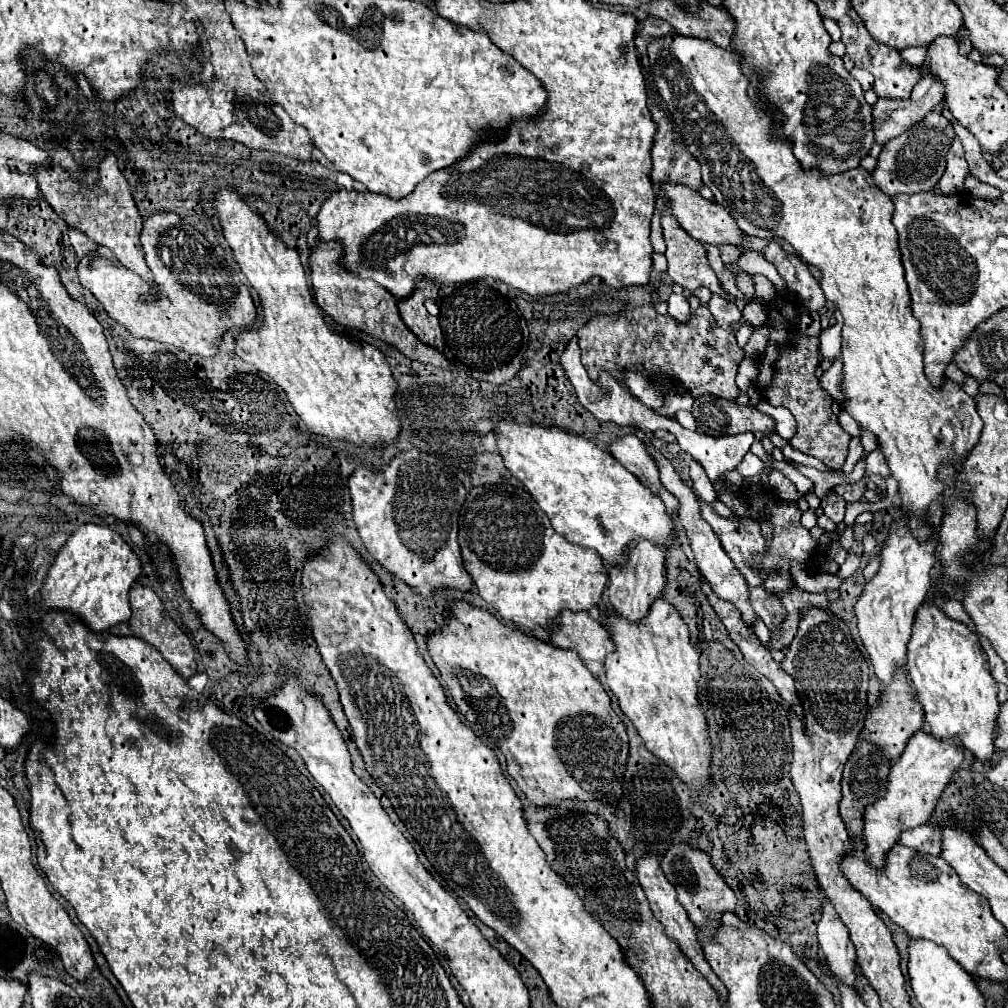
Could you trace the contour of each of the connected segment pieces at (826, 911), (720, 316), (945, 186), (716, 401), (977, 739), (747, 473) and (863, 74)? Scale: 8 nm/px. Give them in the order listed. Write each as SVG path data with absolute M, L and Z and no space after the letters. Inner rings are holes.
M829 899L823 901L823 913L821 913L821 921L817 925L817 939L819 945L825 953L825 959L831 967L831 971L847 985L855 985L855 947L849 939L849 931L847 927L841 923L837 911L833 911L833 905L829 903Z
M711 295L709 299L709 311L713 313L713 317L717 319L717 323L729 331L729 325L741 319L741 311L737 309L735 303L729 303L725 299L721 299L719 295Z
M955 139L949 153L947 153L945 173L939 179L935 191L937 193L959 193L959 191L963 191L963 181L967 175L969 175L969 169L967 169L967 161L963 157L961 141Z
M699 395L693 403L691 415L697 421L697 431L707 435L735 435L743 431L771 433L773 419L749 405L737 405L715 395Z
M925 599L915 613L907 659L907 671L925 709L931 735L937 739L957 735L963 749L971 751L979 761L989 761L999 701L997 681L991 677L989 659L977 635L965 623L951 619L933 599Z
M749 451L749 453L743 457L743 461L739 463L737 471L741 473L741 477L753 477L753 475L763 473L763 471L765 471L765 467L767 467L767 463L765 463L765 461L761 461L757 455L753 455L753 453Z
M853 67L853 69L851 69L851 75L853 75L853 77L855 77L859 83L861 83L863 91L867 91L867 89L871 89L871 87L873 87L873 75L871 75L869 71Z

